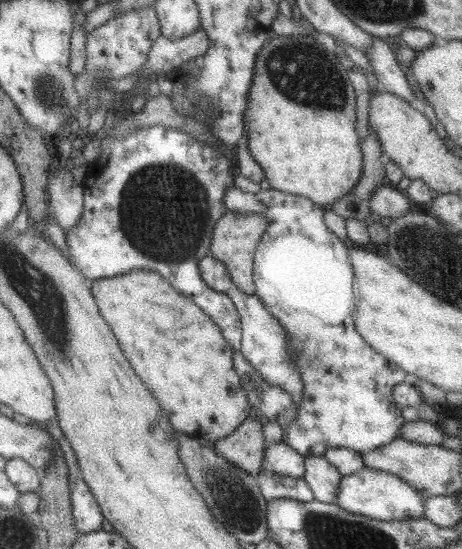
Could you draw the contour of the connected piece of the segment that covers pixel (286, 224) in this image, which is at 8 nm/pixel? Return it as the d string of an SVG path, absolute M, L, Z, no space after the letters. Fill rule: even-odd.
M234 185L223 193L222 205L225 207L226 212L259 213L263 215L267 221L266 229L262 232L261 238L259 239L260 241L256 247L256 252L253 254L252 281L255 289L254 293L260 300L260 303L266 308L266 311L268 311L274 319L278 320L279 325L281 325L282 329L285 331L287 351L289 351L289 355L293 355L291 359L293 359L295 369L297 369L300 374L303 386L303 400L298 405L294 421L291 421L288 427L284 427L282 441L300 455L318 457L322 456L329 447L345 447L352 451L357 451L359 454L363 454L367 451L378 449L382 444L399 437L397 433L404 421L402 420L402 416L400 416L401 408L394 403L392 391L394 387L406 377L406 372L400 369L395 363L388 361L383 355L374 351L355 330L355 325L353 324L354 304L356 301L356 294L354 293L355 277L353 276L353 269L348 258L348 247L344 245L337 235L334 235L326 227L323 220L323 213L325 210L318 204L312 203L309 199L301 195L284 193L273 188L260 189L256 194L249 194L240 191L240 189Z

